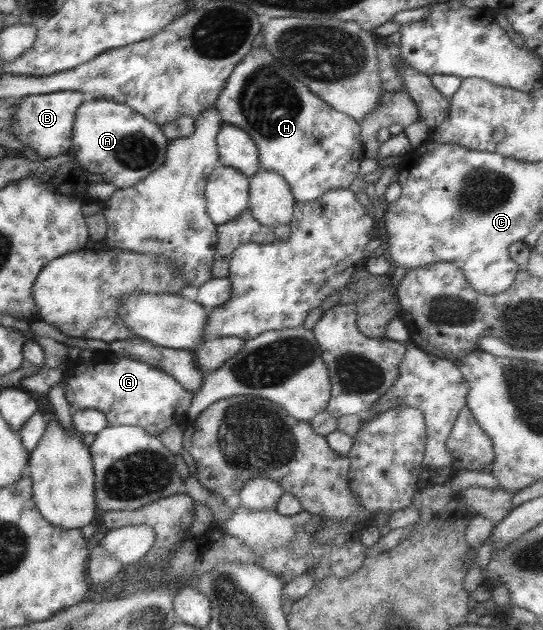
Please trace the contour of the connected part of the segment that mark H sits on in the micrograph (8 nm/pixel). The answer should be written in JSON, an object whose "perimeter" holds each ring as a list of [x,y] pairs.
{"perimeter":[[[262,44],[251,48],[236,63],[213,106],[222,125],[240,128],[252,138],[258,152],[259,168],[279,174],[288,183],[296,203],[314,202],[329,190],[348,189],[359,173],[358,167],[364,158],[358,124],[311,94],[306,86],[290,76],[281,62],[263,49]]]}

